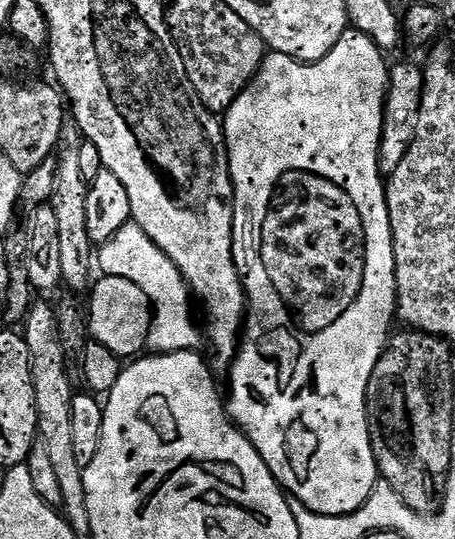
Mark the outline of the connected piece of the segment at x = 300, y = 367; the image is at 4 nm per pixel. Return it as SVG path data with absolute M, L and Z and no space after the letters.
M354 30L344 32L337 46L333 46L333 50L325 54L325 58L312 64L303 64L280 52L268 51L263 57L263 65L247 83L247 89L233 102L233 106L227 108L221 120L235 191L233 254L237 270L243 278L245 293L245 327L241 332L239 350L229 369L229 415L246 434L257 454L261 454L265 466L269 466L279 487L296 496L306 508L322 516L353 514L358 508L365 506L369 494L373 494L376 484L381 480L369 434L367 391L373 378L373 370L383 349L387 347L389 333L392 331L391 319L394 321L397 316L395 247L389 222L385 177L379 168L383 111L387 108L389 87L387 60L388 57L375 45L373 38Z

